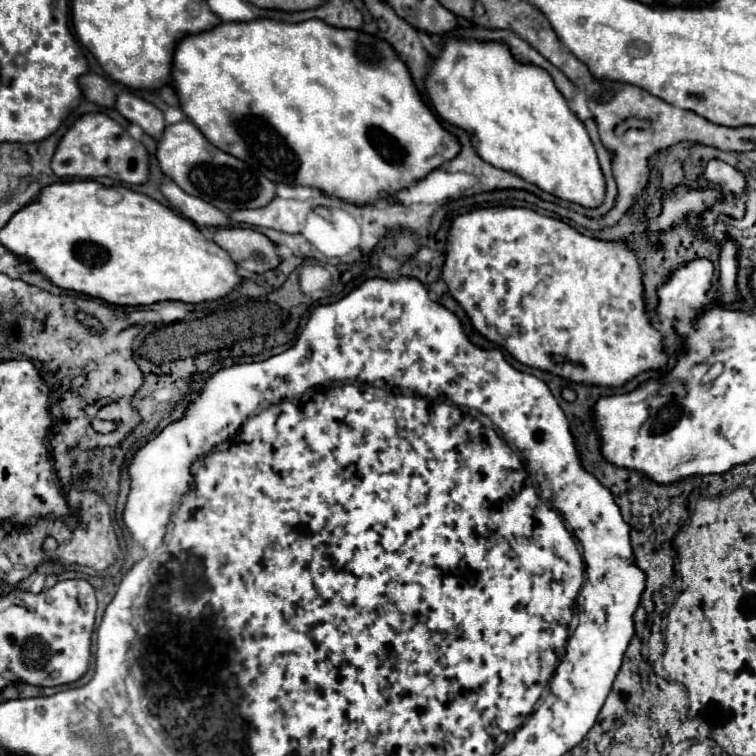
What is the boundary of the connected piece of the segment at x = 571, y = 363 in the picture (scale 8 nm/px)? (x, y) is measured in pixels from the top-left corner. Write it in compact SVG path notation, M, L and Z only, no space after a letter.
M487 207L487 209L473 209L453 219L451 229L447 231L445 243L445 263L443 263L443 279L449 287L449 293L459 301L459 305L471 317L473 327L487 337L489 341L497 343L501 349L511 353L519 363L537 367L541 371L549 371L570 381L572 384L599 385L599 387L623 387L627 381L637 377L645 371L661 371L667 367L667 353L663 349L663 333L655 329L649 321L649 313L645 309L645 287L643 287L643 269L635 251L627 245L627 241L601 241L593 237L585 237L567 225L561 219L541 215L527 207Z

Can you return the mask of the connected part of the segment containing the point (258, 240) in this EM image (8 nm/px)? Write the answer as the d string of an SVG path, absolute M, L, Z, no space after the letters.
M219 227L213 233L213 241L229 253L229 257L251 273L263 273L279 265L275 245L255 229Z

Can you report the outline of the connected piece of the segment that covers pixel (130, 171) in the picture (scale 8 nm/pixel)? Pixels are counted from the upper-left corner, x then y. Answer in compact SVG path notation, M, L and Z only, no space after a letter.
M85 113L79 119L75 119L61 137L57 151L53 155L53 171L61 179L111 177L119 183L123 181L129 185L139 185L147 181L149 155L143 143L131 139L129 133L111 117L103 113Z

